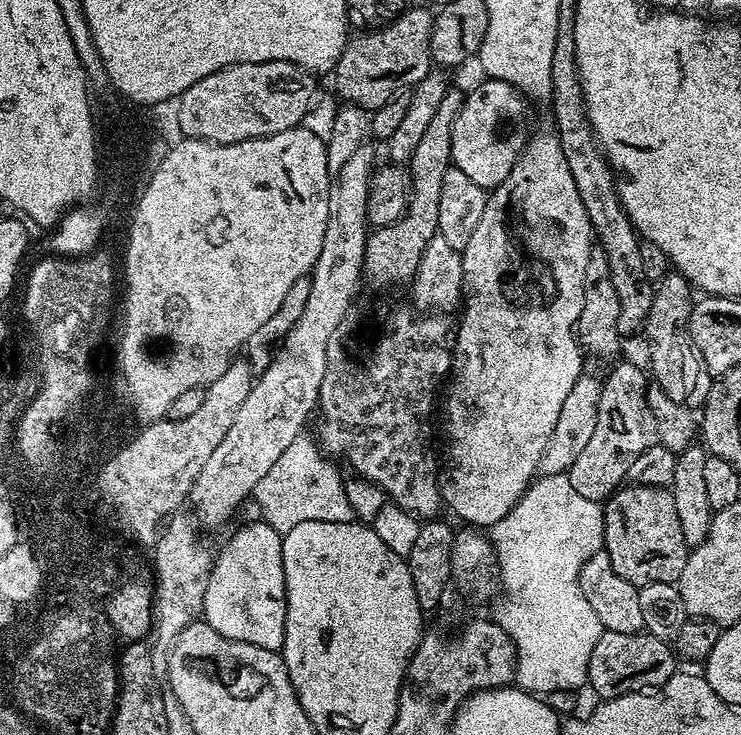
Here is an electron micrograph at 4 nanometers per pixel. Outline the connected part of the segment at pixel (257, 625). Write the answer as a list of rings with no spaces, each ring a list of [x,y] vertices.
[[[265,522],[248,524],[240,528],[228,540],[221,552],[215,553],[212,573],[206,586],[203,619],[227,640],[241,640],[254,646],[262,646],[271,652],[280,652],[286,634],[286,590],[282,570],[282,536]]]

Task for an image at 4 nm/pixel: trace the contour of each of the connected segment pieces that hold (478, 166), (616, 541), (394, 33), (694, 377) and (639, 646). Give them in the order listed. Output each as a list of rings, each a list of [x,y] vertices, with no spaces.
[[[491,78],[483,81],[464,97],[464,105],[454,120],[452,162],[455,168],[485,190],[497,188],[514,170],[516,159],[524,150],[530,135],[525,97],[514,86]]]
[[[654,484],[621,486],[603,501],[604,547],[614,562],[614,570],[626,578],[626,582],[649,584],[666,582],[676,584],[682,570],[686,570],[689,554],[686,538],[682,538],[682,525],[674,510],[674,498],[667,487]]]
[[[409,7],[397,20],[383,28],[353,35],[334,69],[339,99],[358,108],[375,110],[386,106],[390,98],[422,82],[422,78],[426,78],[434,68],[430,54],[433,19],[431,11]]]
[[[675,270],[669,271],[668,275],[655,285],[655,289],[650,314],[642,325],[644,340],[648,343],[647,367],[650,369],[651,379],[659,388],[666,390],[666,398],[678,402],[678,406],[686,406],[693,410],[703,409],[714,377],[706,370],[690,338],[688,319],[692,313],[694,289],[686,277]]]
[[[604,631],[590,653],[587,687],[593,688],[601,701],[613,700],[631,692],[661,688],[677,671],[678,657],[669,641],[654,638],[645,631],[634,634]]]

